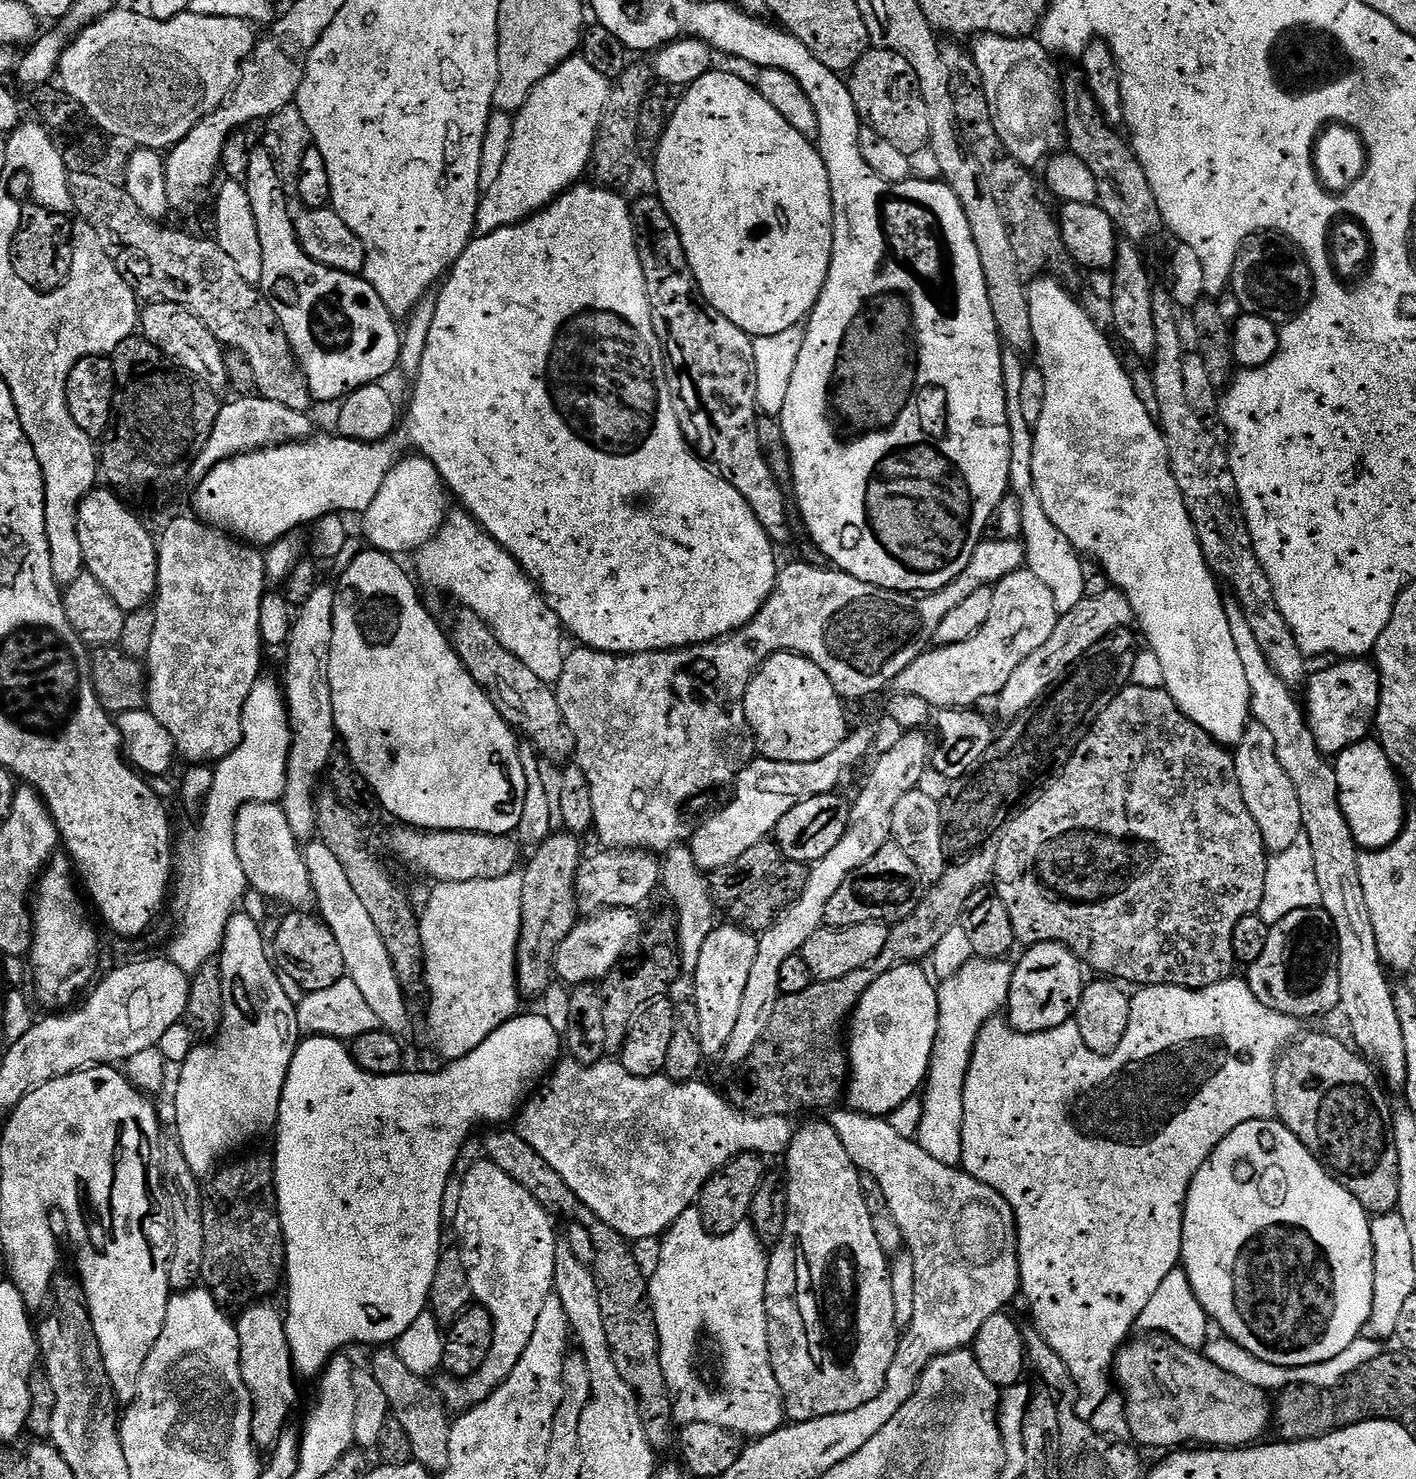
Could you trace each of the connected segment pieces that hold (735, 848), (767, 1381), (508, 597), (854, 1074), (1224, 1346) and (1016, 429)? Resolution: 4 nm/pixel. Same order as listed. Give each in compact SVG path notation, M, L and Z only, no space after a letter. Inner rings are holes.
M871 727L856 728L849 731L848 736L838 746L838 750L826 754L826 758L818 758L818 762L774 762L763 758L753 759L747 764L734 781L736 793L732 801L721 812L716 812L692 836L690 847L694 854L694 862L708 874L717 868L734 864L750 846L769 839L775 833L778 822L798 806L798 802L806 802L806 798L827 796L835 793L840 779L867 754L873 747L874 732Z
M693 1206L675 1220L661 1237L660 1243L656 1268L648 1278L648 1302L659 1335L659 1362L673 1397L673 1421L680 1426L694 1422L722 1426L741 1438L769 1436L785 1427L784 1399L778 1378L774 1378L768 1345L766 1278L769 1253L756 1237L751 1223L740 1224L725 1236L713 1236L704 1229L699 1207ZM703 1328L724 1351L724 1387L720 1390L702 1386L702 1378L696 1368L700 1331Z
M463 510L454 512L445 519L438 535L415 553L415 575L418 580L420 575L419 583L453 596L460 608L474 610L474 614L488 623L498 642L502 642L514 658L522 658L523 664L538 674L542 682L555 685L562 674L566 648L560 645L562 625L549 606L545 593L473 516Z
M900 962L889 967L888 972L879 976L870 990L862 994L850 1017L850 1035L846 1040L850 1079L846 1085L846 1101L851 1111L887 1118L902 1106L902 1102L917 1095L928 1079L928 1067L938 1034L938 988L935 983L932 985L933 977L920 968L923 967L916 962Z
M1216 1334L1204 1345L1202 1354L1210 1362L1214 1362L1214 1366L1218 1366L1218 1370L1226 1370L1226 1374L1234 1374L1234 1378L1242 1378L1242 1382L1250 1382L1250 1386L1263 1388L1269 1394L1279 1394L1283 1388L1299 1384L1315 1388L1329 1388L1339 1384L1347 1376L1354 1374L1354 1370L1358 1370L1358 1366L1366 1366L1366 1362L1378 1358L1382 1351L1380 1344L1381 1341L1376 1338L1361 1338L1350 1342L1350 1346L1346 1346L1346 1350L1342 1350L1342 1354L1338 1354L1326 1362L1318 1362L1314 1366L1291 1368L1290 1366L1274 1366L1274 1362L1262 1362L1262 1358L1254 1358L1254 1354L1250 1354L1250 1350L1238 1346L1238 1342L1234 1342L1230 1337Z
M1011 350L1005 351L1002 362L1002 378L1006 390L1006 406L1008 407L1008 421L1010 422L1010 485L1011 495L1016 495L1020 503L1020 532L1024 535L1024 560L1027 571L1034 574L1054 594L1054 606L1060 613L1074 610L1078 602L1086 599L1086 567L1081 553L1077 552L1070 538L1050 522L1046 510L1042 510L1042 502L1038 498L1038 490L1034 486L1034 431L1033 425L1026 422L1022 415L1021 391L1022 378L1026 367L1022 362L1021 353Z

